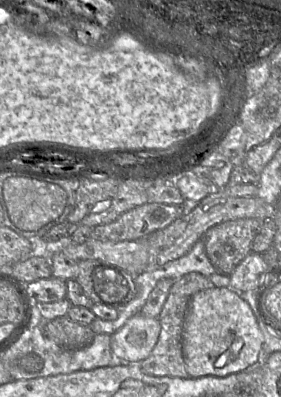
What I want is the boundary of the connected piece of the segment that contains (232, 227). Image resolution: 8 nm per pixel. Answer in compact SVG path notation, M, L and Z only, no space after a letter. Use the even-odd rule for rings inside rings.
M241 218L219 223L204 234L206 253L216 273L231 275L237 265L252 252L262 219Z

